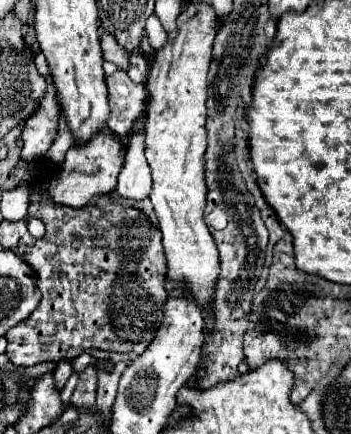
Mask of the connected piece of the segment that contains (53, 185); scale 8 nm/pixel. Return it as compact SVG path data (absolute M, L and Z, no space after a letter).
M99 132L85 146L71 146L59 174L51 176L45 182L45 194L53 198L53 202L61 202L63 206L81 208L91 202L91 198L101 194L111 194L117 188L117 174L125 162L125 146L111 132Z

